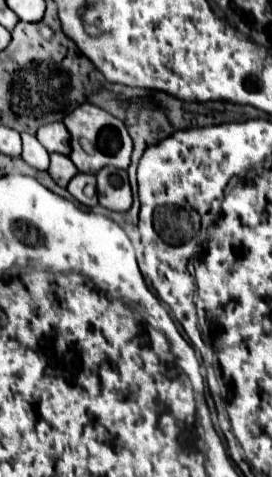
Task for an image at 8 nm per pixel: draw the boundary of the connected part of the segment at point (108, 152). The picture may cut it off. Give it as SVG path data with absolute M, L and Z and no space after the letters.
M84 103L66 115L64 125L72 135L70 159L78 167L80 173L96 173L104 165L114 165L120 169L126 169L130 165L132 139L126 131L126 125L120 119L116 119L114 115L110 115L108 111L96 105Z

